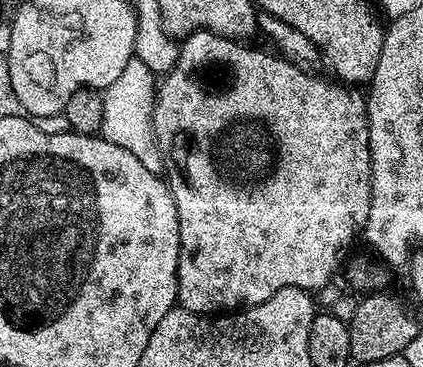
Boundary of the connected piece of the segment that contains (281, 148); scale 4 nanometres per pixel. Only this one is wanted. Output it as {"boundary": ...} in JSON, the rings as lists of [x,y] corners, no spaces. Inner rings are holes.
{"boundary":[[[196,30],[179,43],[180,54],[176,64],[163,75],[156,92],[152,127],[156,142],[166,159],[166,181],[172,190],[174,204],[178,208],[178,228],[180,229],[180,259],[176,269],[176,296],[183,309],[205,316],[217,312],[232,312],[237,308],[257,306],[262,300],[270,300],[274,292],[282,288],[297,286],[309,292],[317,292],[332,278],[344,245],[355,234],[361,233],[368,221],[372,207],[372,153],[368,147],[368,107],[363,97],[355,98],[347,85],[339,81],[327,82],[316,72],[309,72],[293,62],[267,54],[264,50],[251,50],[244,42],[233,42],[209,30]],[[211,62],[225,62],[232,73],[232,79],[225,90],[207,90],[200,79],[200,73]]]}

